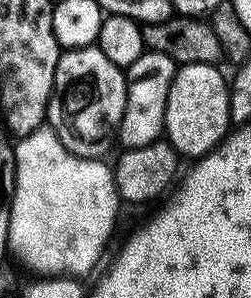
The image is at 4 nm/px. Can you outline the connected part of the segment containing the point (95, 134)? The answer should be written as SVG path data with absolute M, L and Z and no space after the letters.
M97 45L64 50L57 61L55 84L47 106L46 122L55 136L74 155L86 159L106 156L103 144L106 135L116 134L121 117L125 113L127 80L124 72Z

